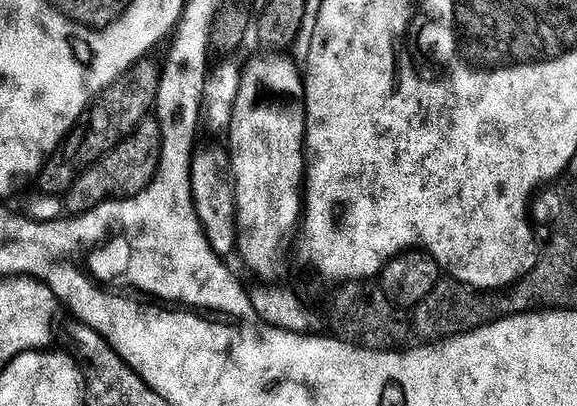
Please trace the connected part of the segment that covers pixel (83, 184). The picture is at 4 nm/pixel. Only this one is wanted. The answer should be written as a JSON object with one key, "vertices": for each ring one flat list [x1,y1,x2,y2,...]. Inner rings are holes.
{"vertices":[[149,126,146,132,140,132,126,136,112,152,102,156,96,164,86,168,73,181,73,187,64,197,70,213,90,212,110,200,127,200,138,191,139,186,134,182,133,176,137,176,137,172,149,172,149,168,157,168,159,163,159,137,156,127],[133,152,141,152,141,156,133,156]]}

